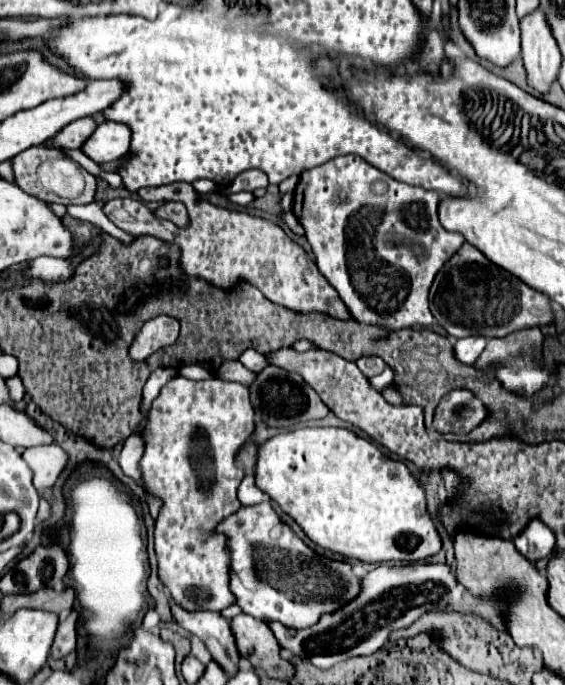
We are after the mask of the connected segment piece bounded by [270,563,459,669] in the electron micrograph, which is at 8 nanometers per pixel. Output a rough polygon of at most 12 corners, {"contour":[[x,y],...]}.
{"contour":[[383,563],[343,609],[271,631],[319,669],[449,605],[449,565]]}

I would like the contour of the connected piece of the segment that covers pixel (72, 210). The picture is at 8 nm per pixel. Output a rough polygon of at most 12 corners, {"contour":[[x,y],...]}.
{"contour":[[103,203],[71,205],[69,215],[91,221],[123,245],[131,245],[135,237],[109,223]]}

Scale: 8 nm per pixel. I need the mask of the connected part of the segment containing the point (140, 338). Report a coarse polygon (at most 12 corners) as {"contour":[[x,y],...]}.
{"contour":[[159,315],[137,333],[129,355],[143,361],[173,345],[177,319]]}

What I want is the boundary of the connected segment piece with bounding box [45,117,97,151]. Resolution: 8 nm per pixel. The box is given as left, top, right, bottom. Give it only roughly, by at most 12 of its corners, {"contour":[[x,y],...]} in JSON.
{"contour":[[91,117],[77,119],[45,147],[81,149],[95,131]]}

